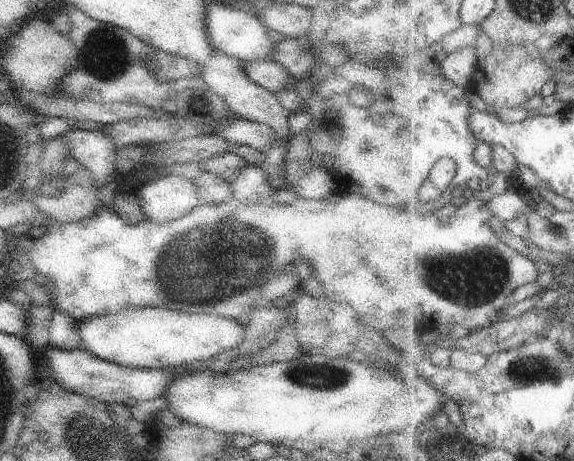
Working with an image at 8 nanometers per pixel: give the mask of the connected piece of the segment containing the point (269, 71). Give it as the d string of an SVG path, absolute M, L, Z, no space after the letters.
M243 60L243 70L249 76L251 82L259 84L271 92L281 93L282 90L291 86L292 75L289 71L271 60Z

